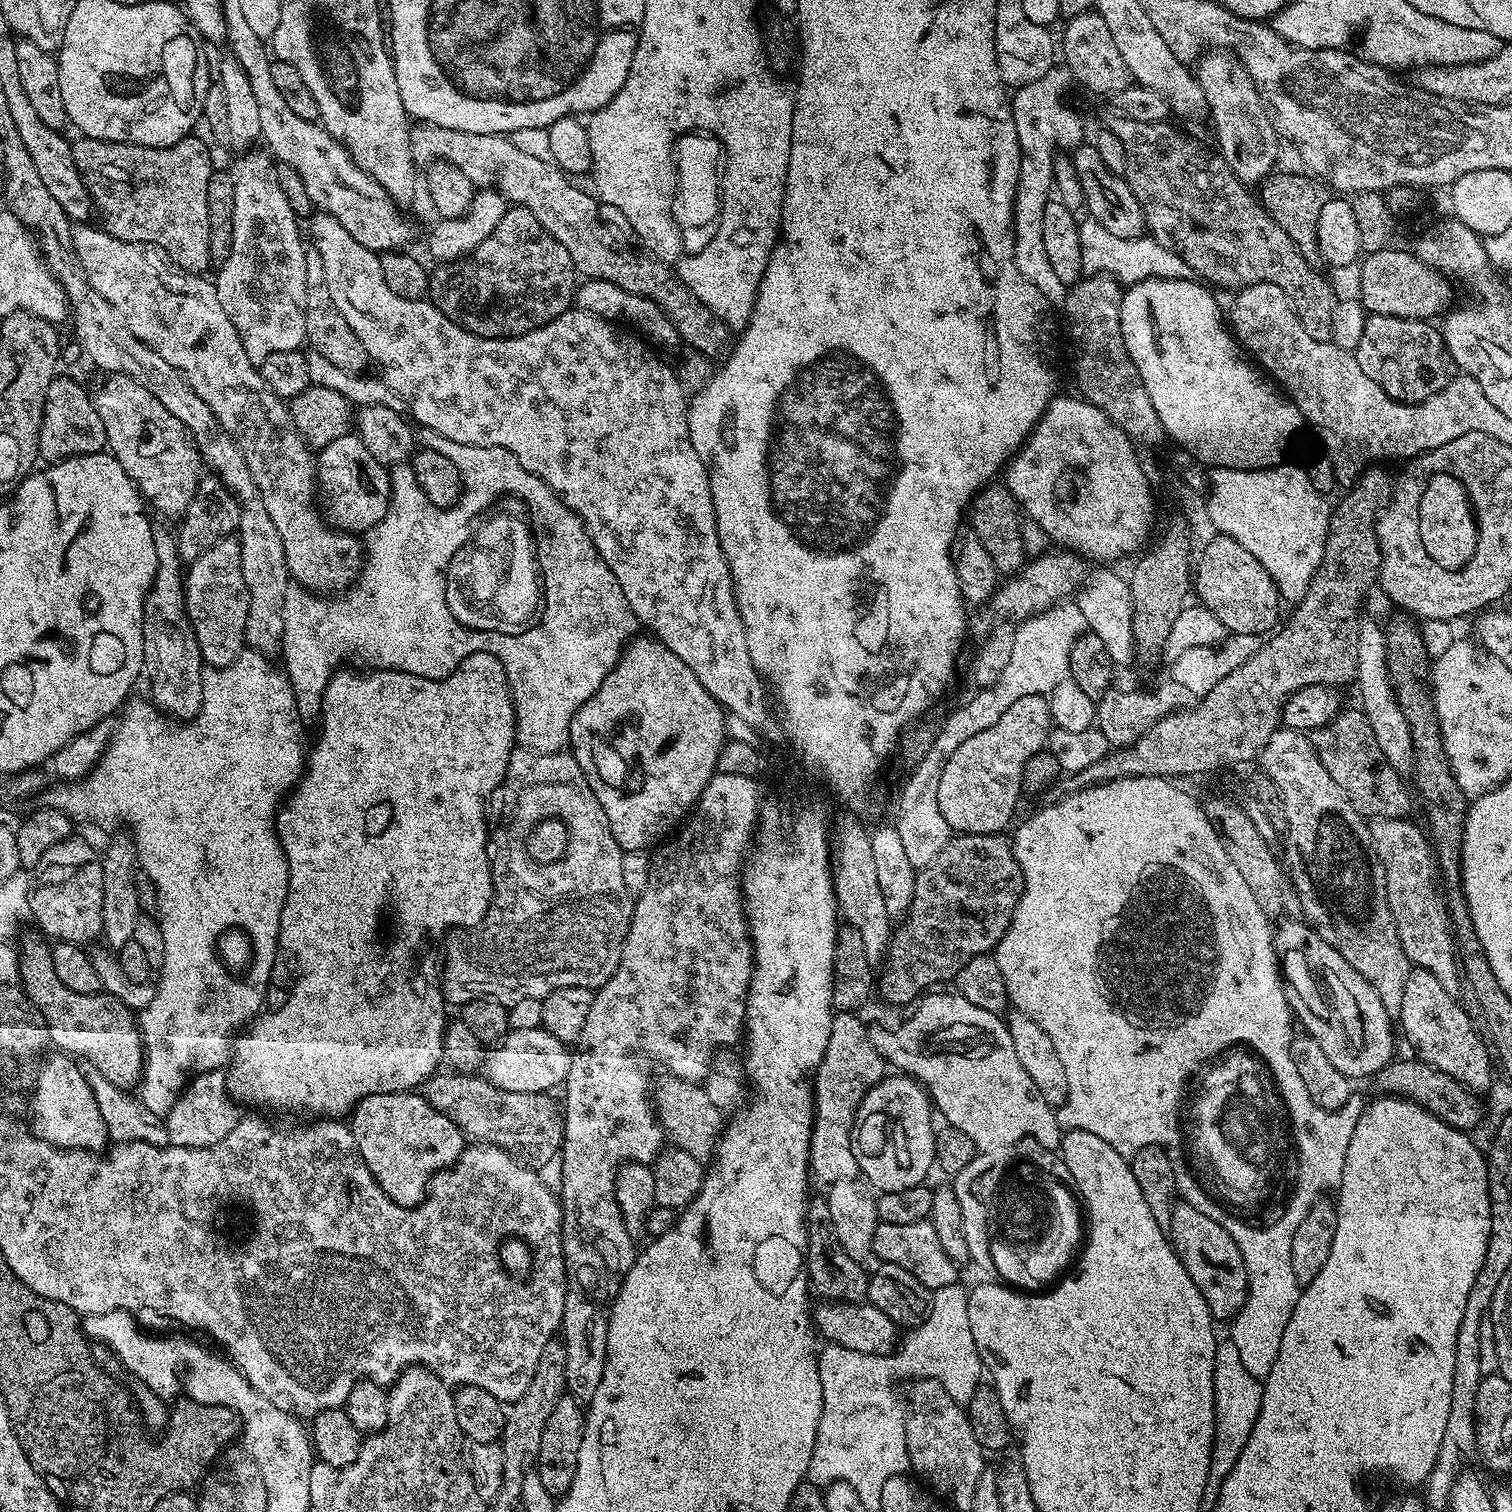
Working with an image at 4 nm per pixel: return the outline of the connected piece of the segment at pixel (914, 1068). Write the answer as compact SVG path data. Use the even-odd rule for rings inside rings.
M934 990L925 993L915 1005L914 1014L898 1028L886 1030L882 1024L871 1023L867 1033L874 1050L889 1067L917 1079L925 1086L935 1109L946 1118L949 1127L970 1136L979 1151L1012 1146L1026 1137L1034 1137L1047 1149L1058 1150L1063 1131L1053 1105L1046 1102L1034 1080L1022 1067L1015 1053L1014 1040L1005 1019L992 1011L974 1006L959 993Z

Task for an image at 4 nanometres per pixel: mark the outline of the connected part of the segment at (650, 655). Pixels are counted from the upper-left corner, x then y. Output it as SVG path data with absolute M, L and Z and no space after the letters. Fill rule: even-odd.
M640 634L628 641L619 662L612 667L610 674L606 674L602 686L576 711L570 724L568 743L578 766L582 766L582 774L586 774L590 782L590 790L598 794L598 802L602 802L602 810L606 810L606 818L610 818L610 830L618 846L625 852L642 852L659 845L691 813L706 782L710 782L710 778L716 775L720 751L723 750L724 744L726 745L726 712L710 694L710 690L706 690L706 686L702 686L702 682L694 678L694 670L690 670L690 666L686 666L686 662L682 662L682 658L674 654L674 650L670 650L662 641L651 635Z

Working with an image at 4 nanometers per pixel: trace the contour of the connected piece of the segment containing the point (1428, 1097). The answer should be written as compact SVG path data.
M1400 1059L1389 1060L1386 1066L1382 1066L1382 1070L1376 1072L1374 1083L1376 1083L1377 1093L1412 1100L1430 1114L1434 1114L1434 1118L1454 1126L1459 1132L1471 1133L1472 1128L1479 1126L1481 1097L1477 1093L1462 1086L1462 1082L1454 1082L1454 1078L1450 1078L1450 1074L1442 1074L1442 1070L1434 1070L1434 1066L1430 1066L1425 1060Z

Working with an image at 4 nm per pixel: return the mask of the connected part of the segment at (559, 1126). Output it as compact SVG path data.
M437 1074L425 1080L422 1095L434 1110L446 1114L469 1140L493 1144L533 1170L561 1154L564 1146L564 1113L555 1095L546 1092L511 1092L494 1086L480 1074Z

